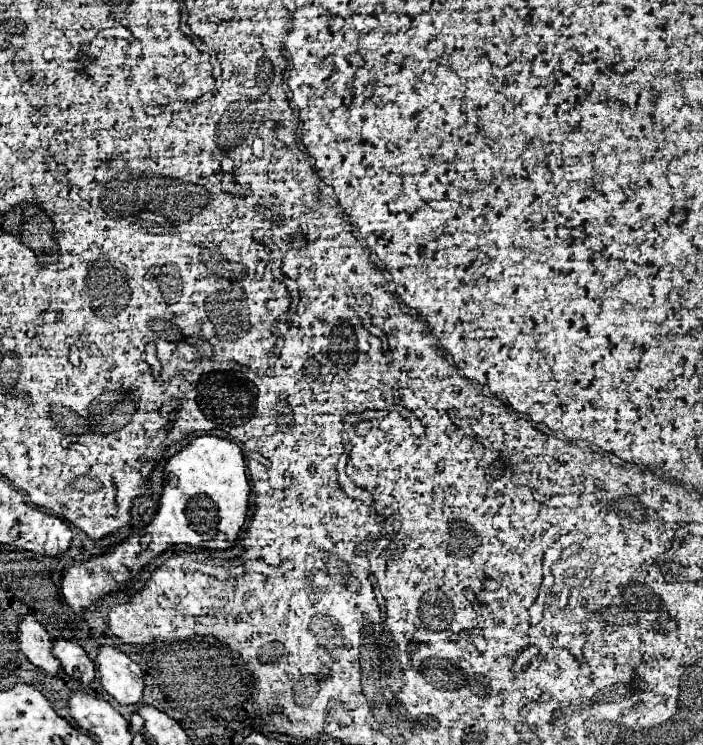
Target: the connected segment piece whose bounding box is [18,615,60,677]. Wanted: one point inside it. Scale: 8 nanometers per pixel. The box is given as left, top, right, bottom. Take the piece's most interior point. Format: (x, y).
(35, 643)

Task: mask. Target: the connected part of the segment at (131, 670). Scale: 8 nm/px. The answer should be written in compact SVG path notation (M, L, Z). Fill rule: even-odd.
M102 647L98 653L98 675L110 697L120 705L136 705L144 697L144 679L140 667L114 647Z

